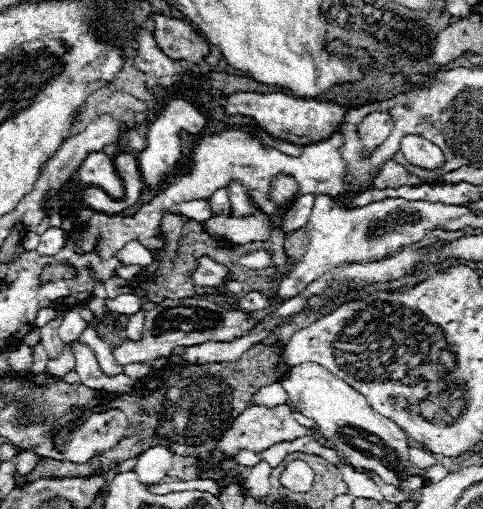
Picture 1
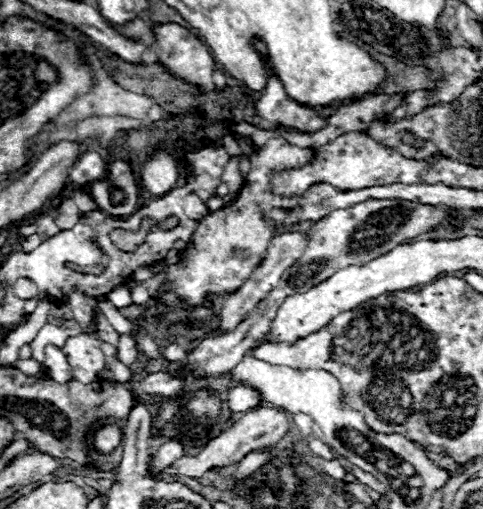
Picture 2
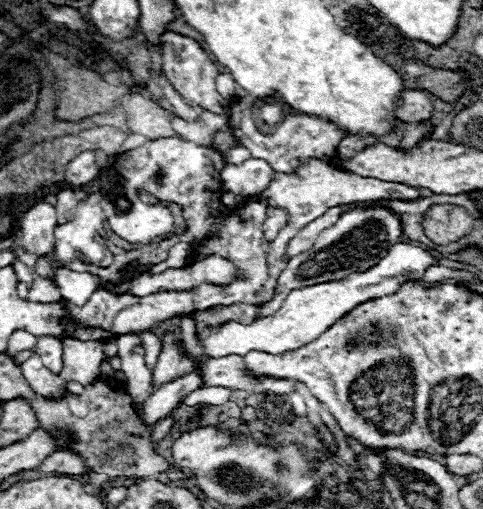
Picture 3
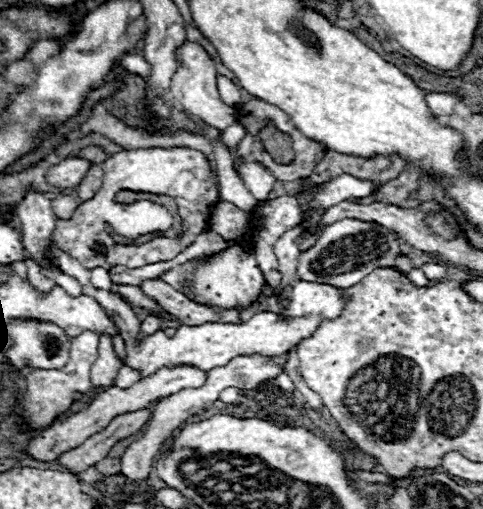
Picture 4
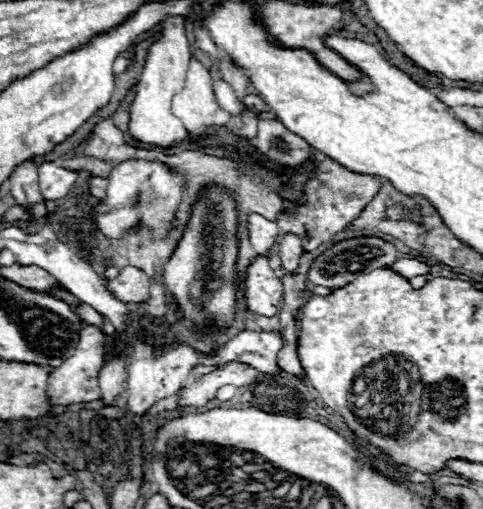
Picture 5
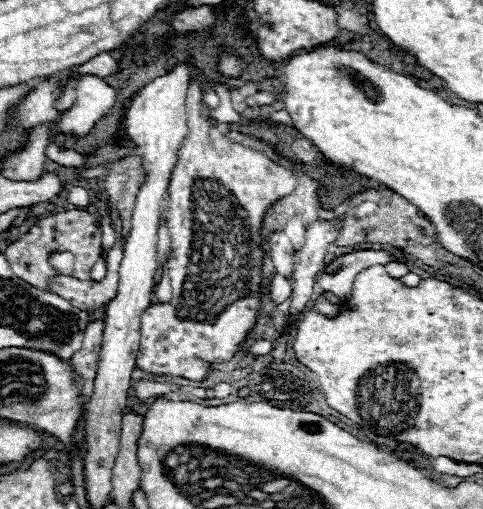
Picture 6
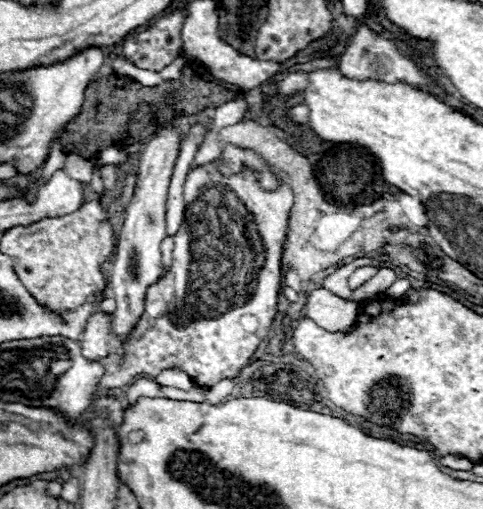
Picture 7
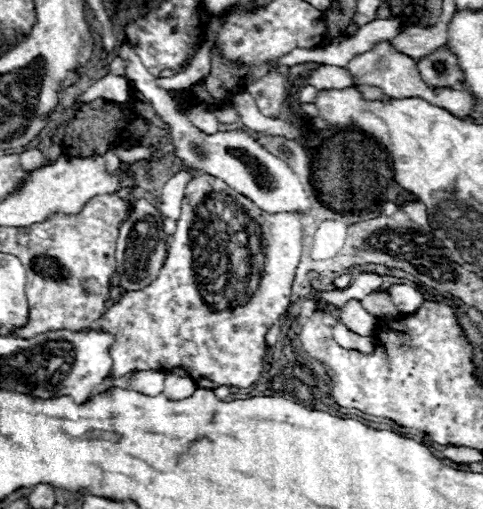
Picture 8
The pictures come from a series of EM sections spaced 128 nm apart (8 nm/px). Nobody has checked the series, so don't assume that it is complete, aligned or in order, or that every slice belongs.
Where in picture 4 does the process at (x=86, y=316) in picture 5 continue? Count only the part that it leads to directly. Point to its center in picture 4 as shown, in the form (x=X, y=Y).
(x=103, y=373)

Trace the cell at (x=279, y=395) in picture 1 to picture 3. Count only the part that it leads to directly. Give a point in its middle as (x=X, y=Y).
(x=206, y=396)

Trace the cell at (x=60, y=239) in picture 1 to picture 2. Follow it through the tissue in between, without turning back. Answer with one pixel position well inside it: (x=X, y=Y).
(x=48, y=229)

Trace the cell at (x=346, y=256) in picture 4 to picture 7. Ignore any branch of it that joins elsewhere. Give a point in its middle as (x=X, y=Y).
(x=337, y=283)

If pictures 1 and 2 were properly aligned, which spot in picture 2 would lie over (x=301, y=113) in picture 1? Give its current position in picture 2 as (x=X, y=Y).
(x=301, y=113)

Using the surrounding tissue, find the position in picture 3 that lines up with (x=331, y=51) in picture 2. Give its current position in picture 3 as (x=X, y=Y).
(x=331, y=51)

